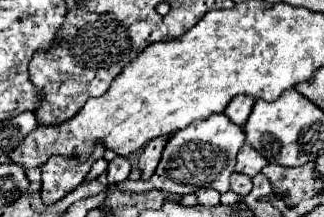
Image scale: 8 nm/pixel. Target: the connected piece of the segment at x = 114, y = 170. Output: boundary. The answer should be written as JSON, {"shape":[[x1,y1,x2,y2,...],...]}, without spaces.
{"shape":[[115,157,107,167,107,179,111,185,125,181,129,173,131,173,131,161,127,157]]}

